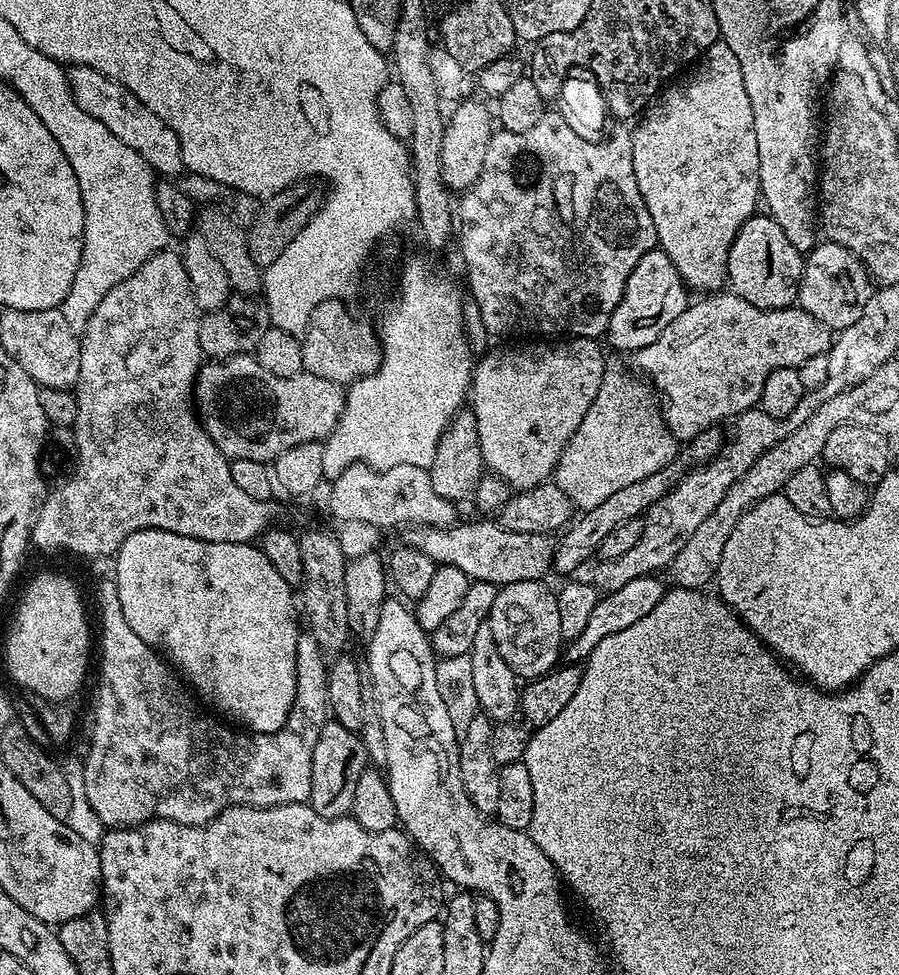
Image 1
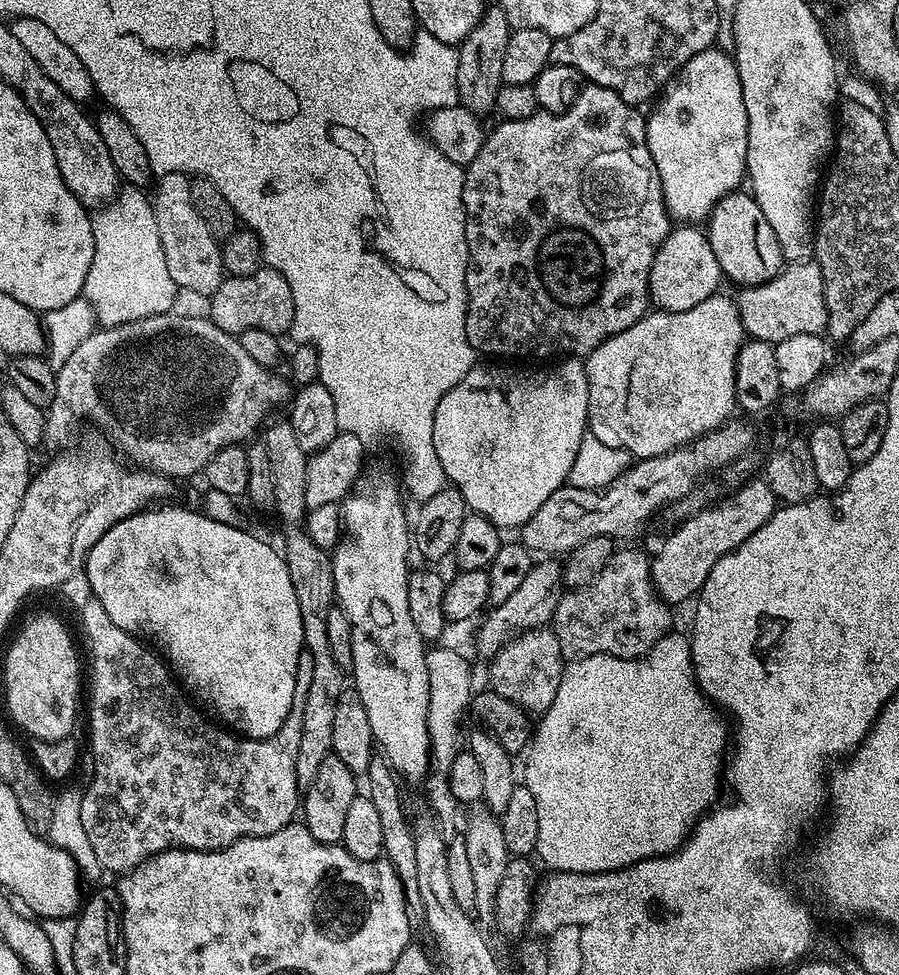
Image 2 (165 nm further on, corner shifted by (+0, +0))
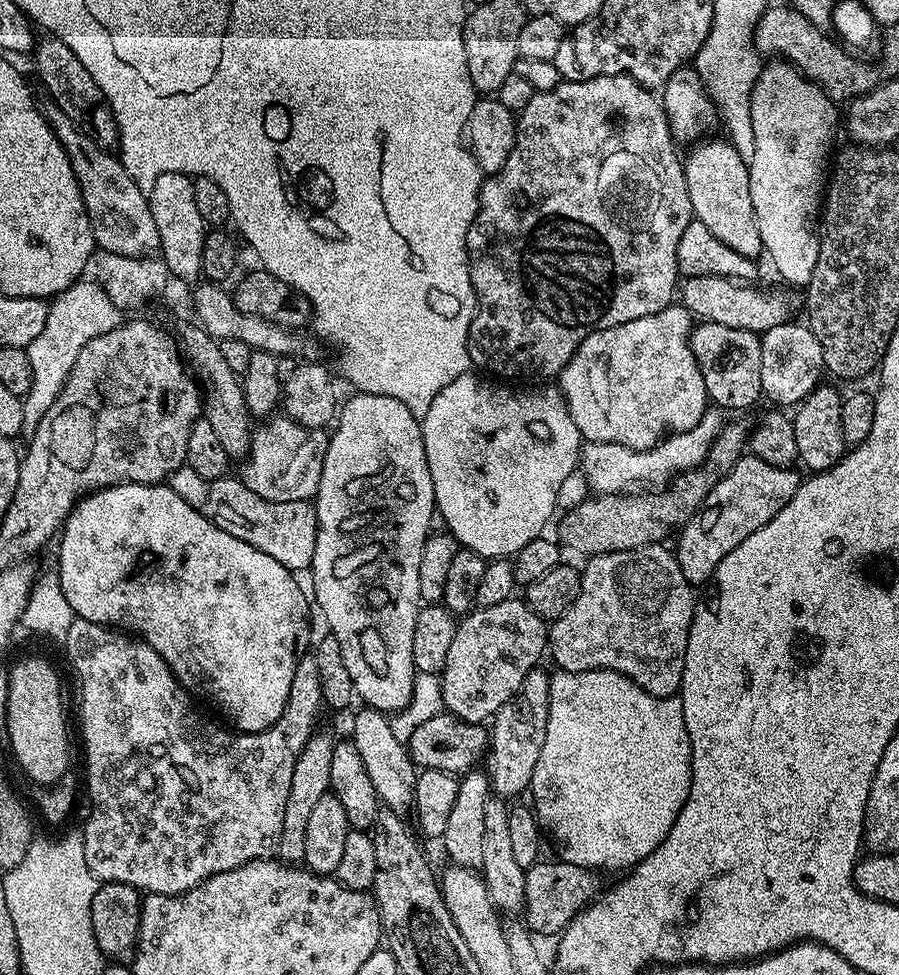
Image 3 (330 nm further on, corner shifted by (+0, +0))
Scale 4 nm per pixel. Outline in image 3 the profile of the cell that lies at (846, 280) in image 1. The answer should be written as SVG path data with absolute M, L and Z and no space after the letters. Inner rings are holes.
M689 276L679 285L678 300L693 317L709 324L734 326L763 334L779 324L789 323L792 300L784 292L759 292L751 283L737 282L727 276Z

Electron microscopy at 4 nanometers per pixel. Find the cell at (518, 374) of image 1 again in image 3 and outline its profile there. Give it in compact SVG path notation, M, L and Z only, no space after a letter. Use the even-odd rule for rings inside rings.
M465 374L454 378L450 386L443 388L430 402L430 410L422 417L424 429L424 449L426 450L426 462L430 470L430 478L434 482L434 498L439 519L444 519L443 527L452 533L460 548L469 548L485 558L512 558L526 546L526 542L534 542L545 531L552 512L557 511L556 499L558 490L562 487L562 481L570 473L577 471L582 460L582 437L578 426L574 426L574 418L570 418L570 410L566 406L564 396L559 387L552 388L503 388L503 383L493 382L483 375L472 376Z

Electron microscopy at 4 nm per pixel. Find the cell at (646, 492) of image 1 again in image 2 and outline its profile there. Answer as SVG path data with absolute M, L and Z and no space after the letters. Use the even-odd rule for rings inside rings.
M542 558L535 561L530 572L526 574L525 580L522 581L517 590L514 590L506 601L495 605L491 609L493 612L490 613L491 611L489 611L479 621L481 624L480 633L476 636L477 650L485 658L491 658L513 636L519 636L521 632L528 632L531 628L545 627L551 621L552 612L557 608L557 604L561 600L563 593L563 567L561 563L554 558Z

